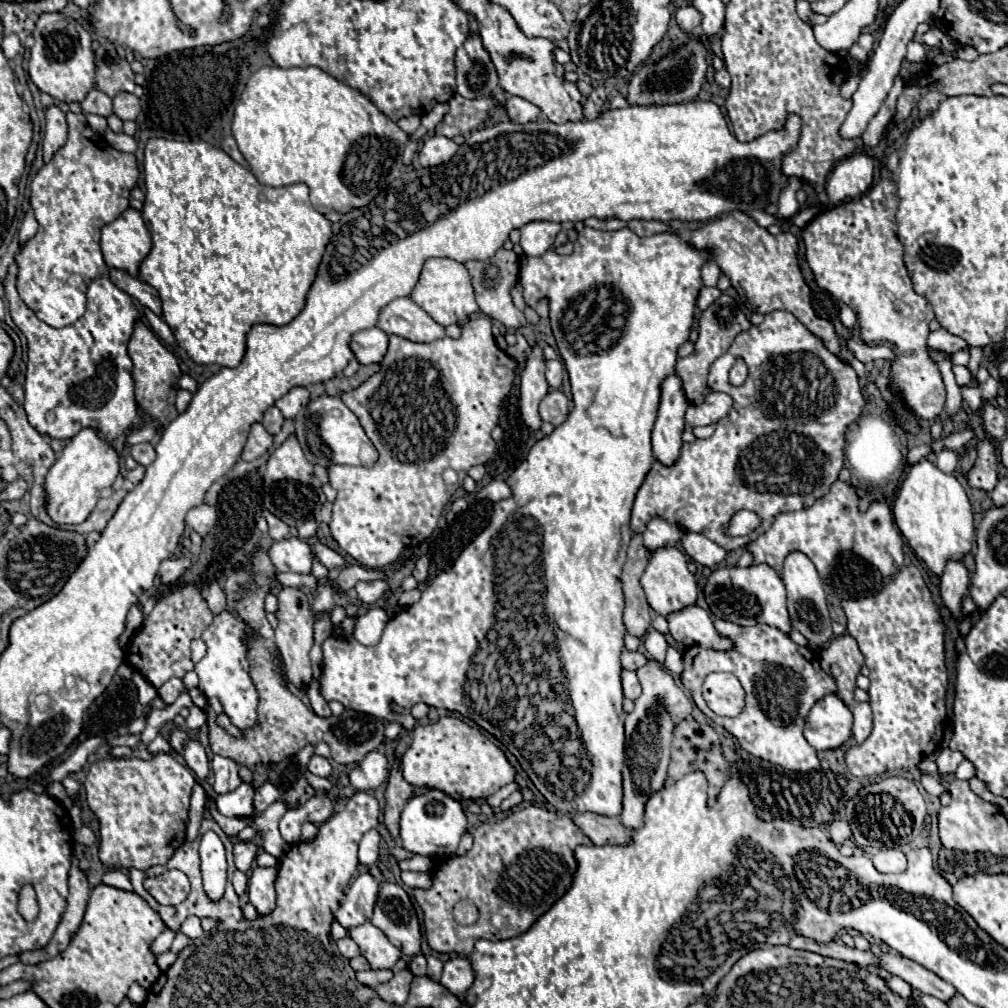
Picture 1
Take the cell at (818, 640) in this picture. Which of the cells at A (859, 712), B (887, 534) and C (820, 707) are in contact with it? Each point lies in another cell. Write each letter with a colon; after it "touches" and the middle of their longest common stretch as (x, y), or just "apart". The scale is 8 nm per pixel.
A: apart
B: touches (810, 560)
C: apart

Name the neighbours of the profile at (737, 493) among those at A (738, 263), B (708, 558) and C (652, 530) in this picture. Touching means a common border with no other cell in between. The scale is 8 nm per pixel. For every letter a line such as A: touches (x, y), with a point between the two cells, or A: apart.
A: touches (805, 327)
B: touches (708, 538)
C: touches (666, 520)

